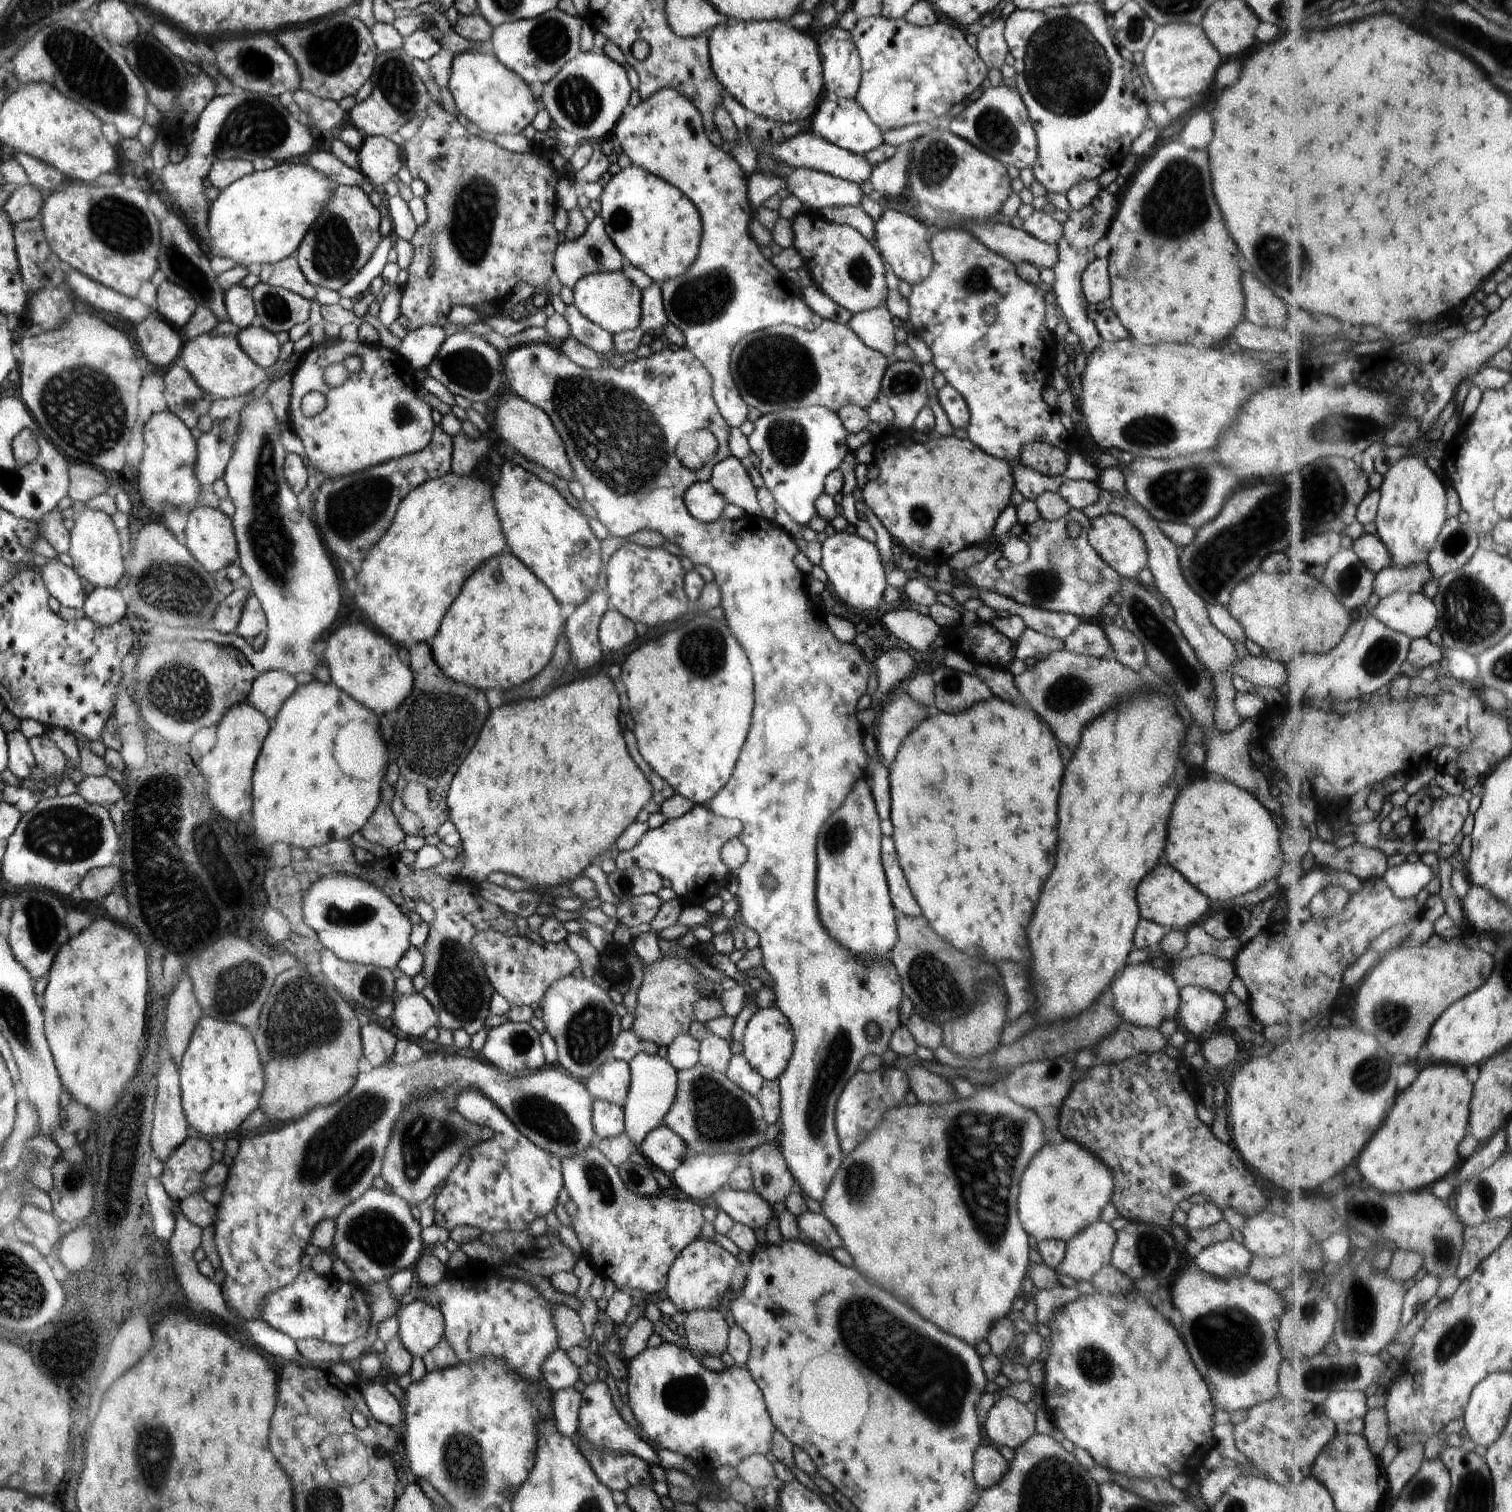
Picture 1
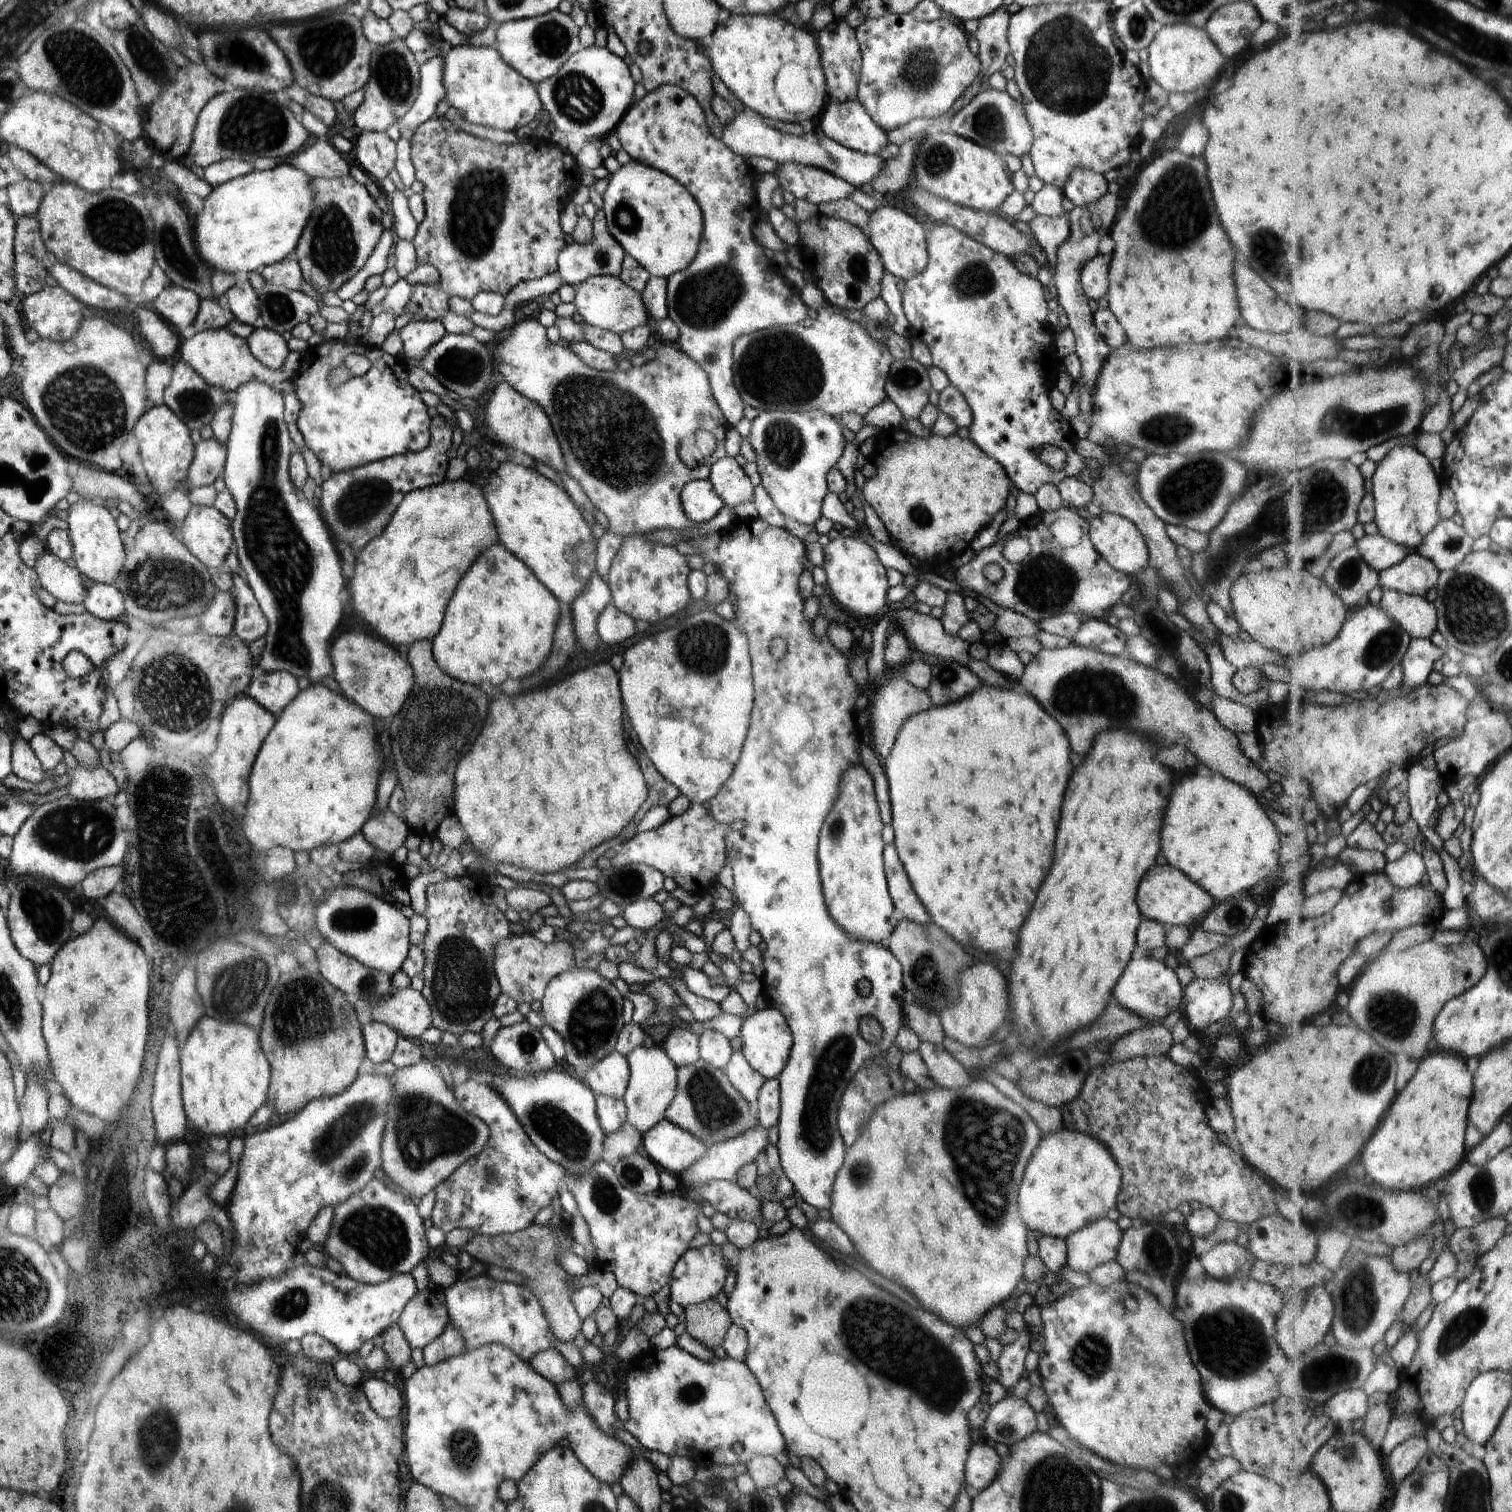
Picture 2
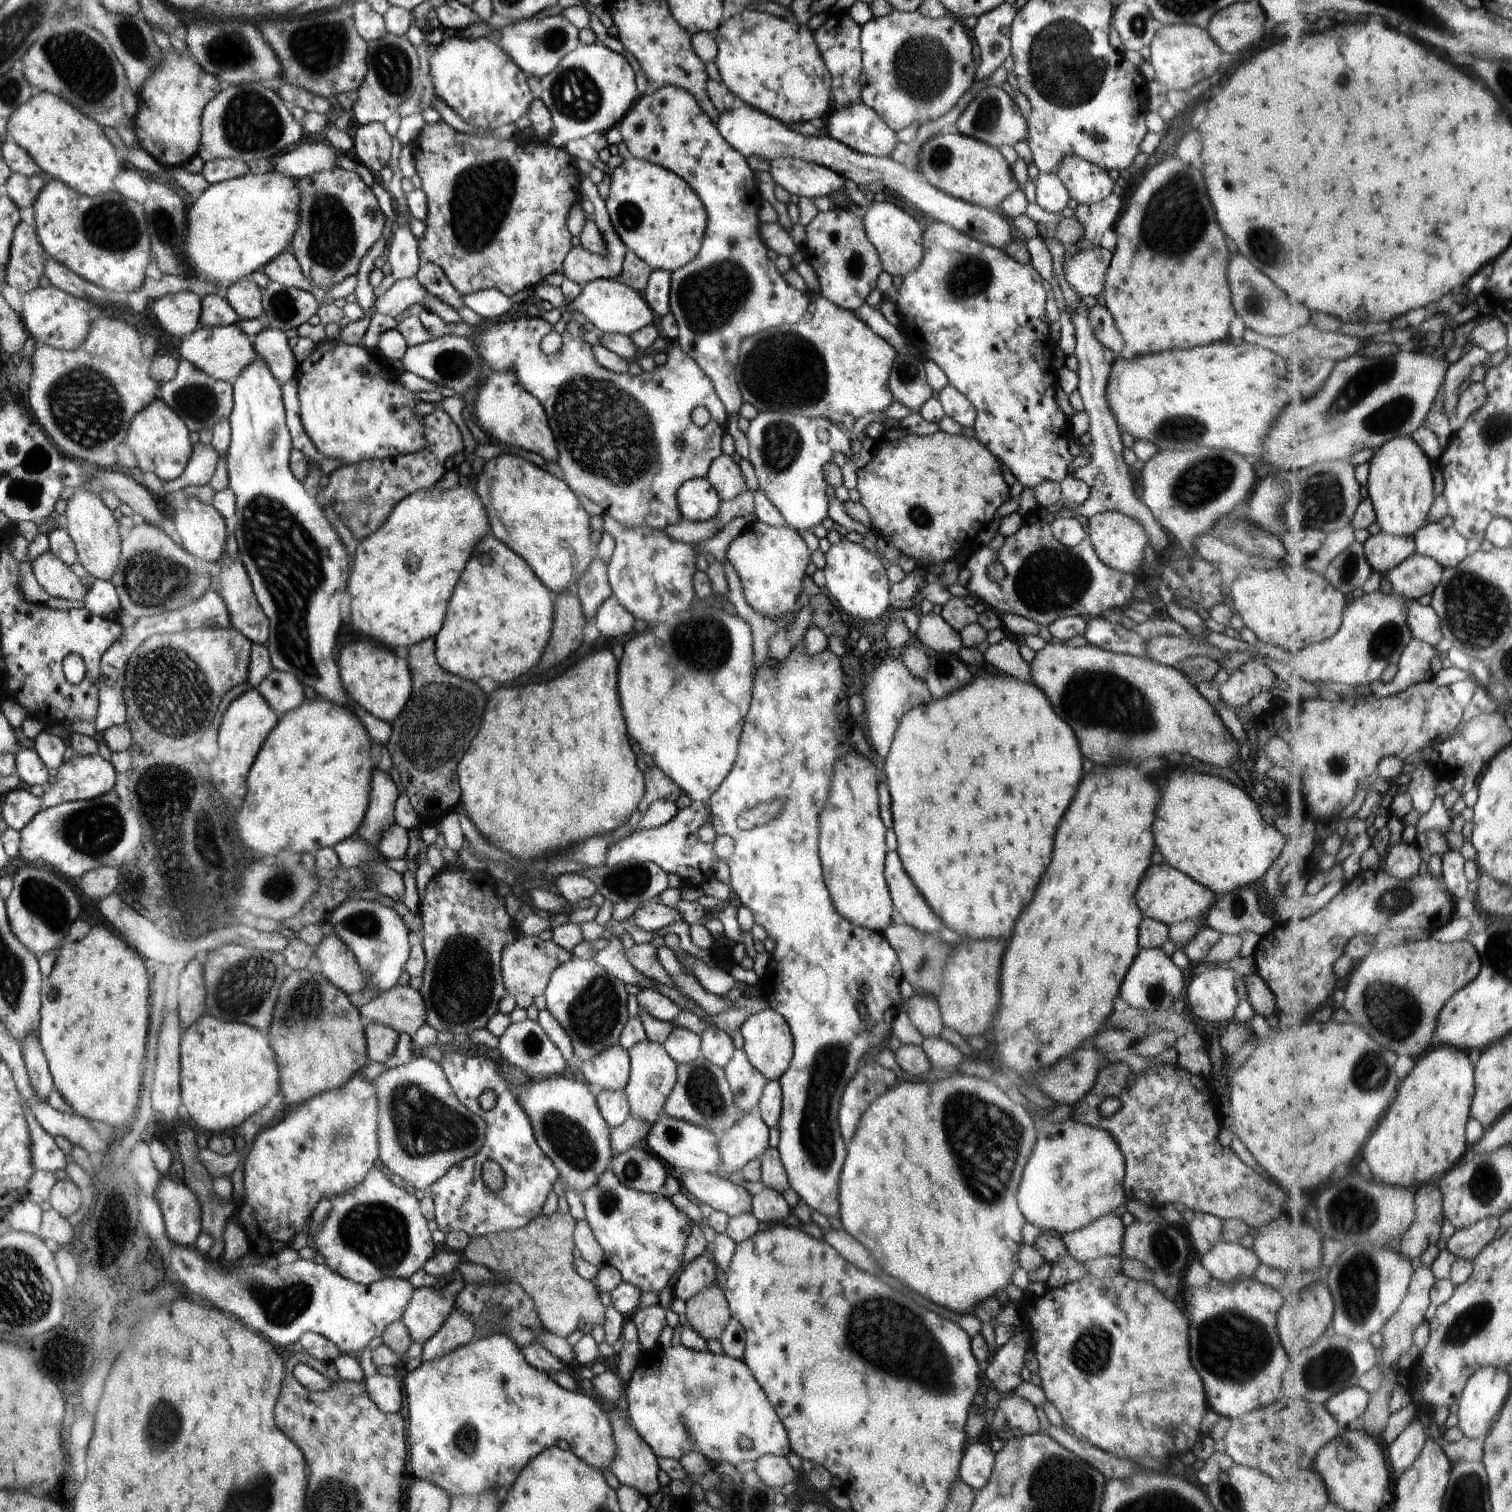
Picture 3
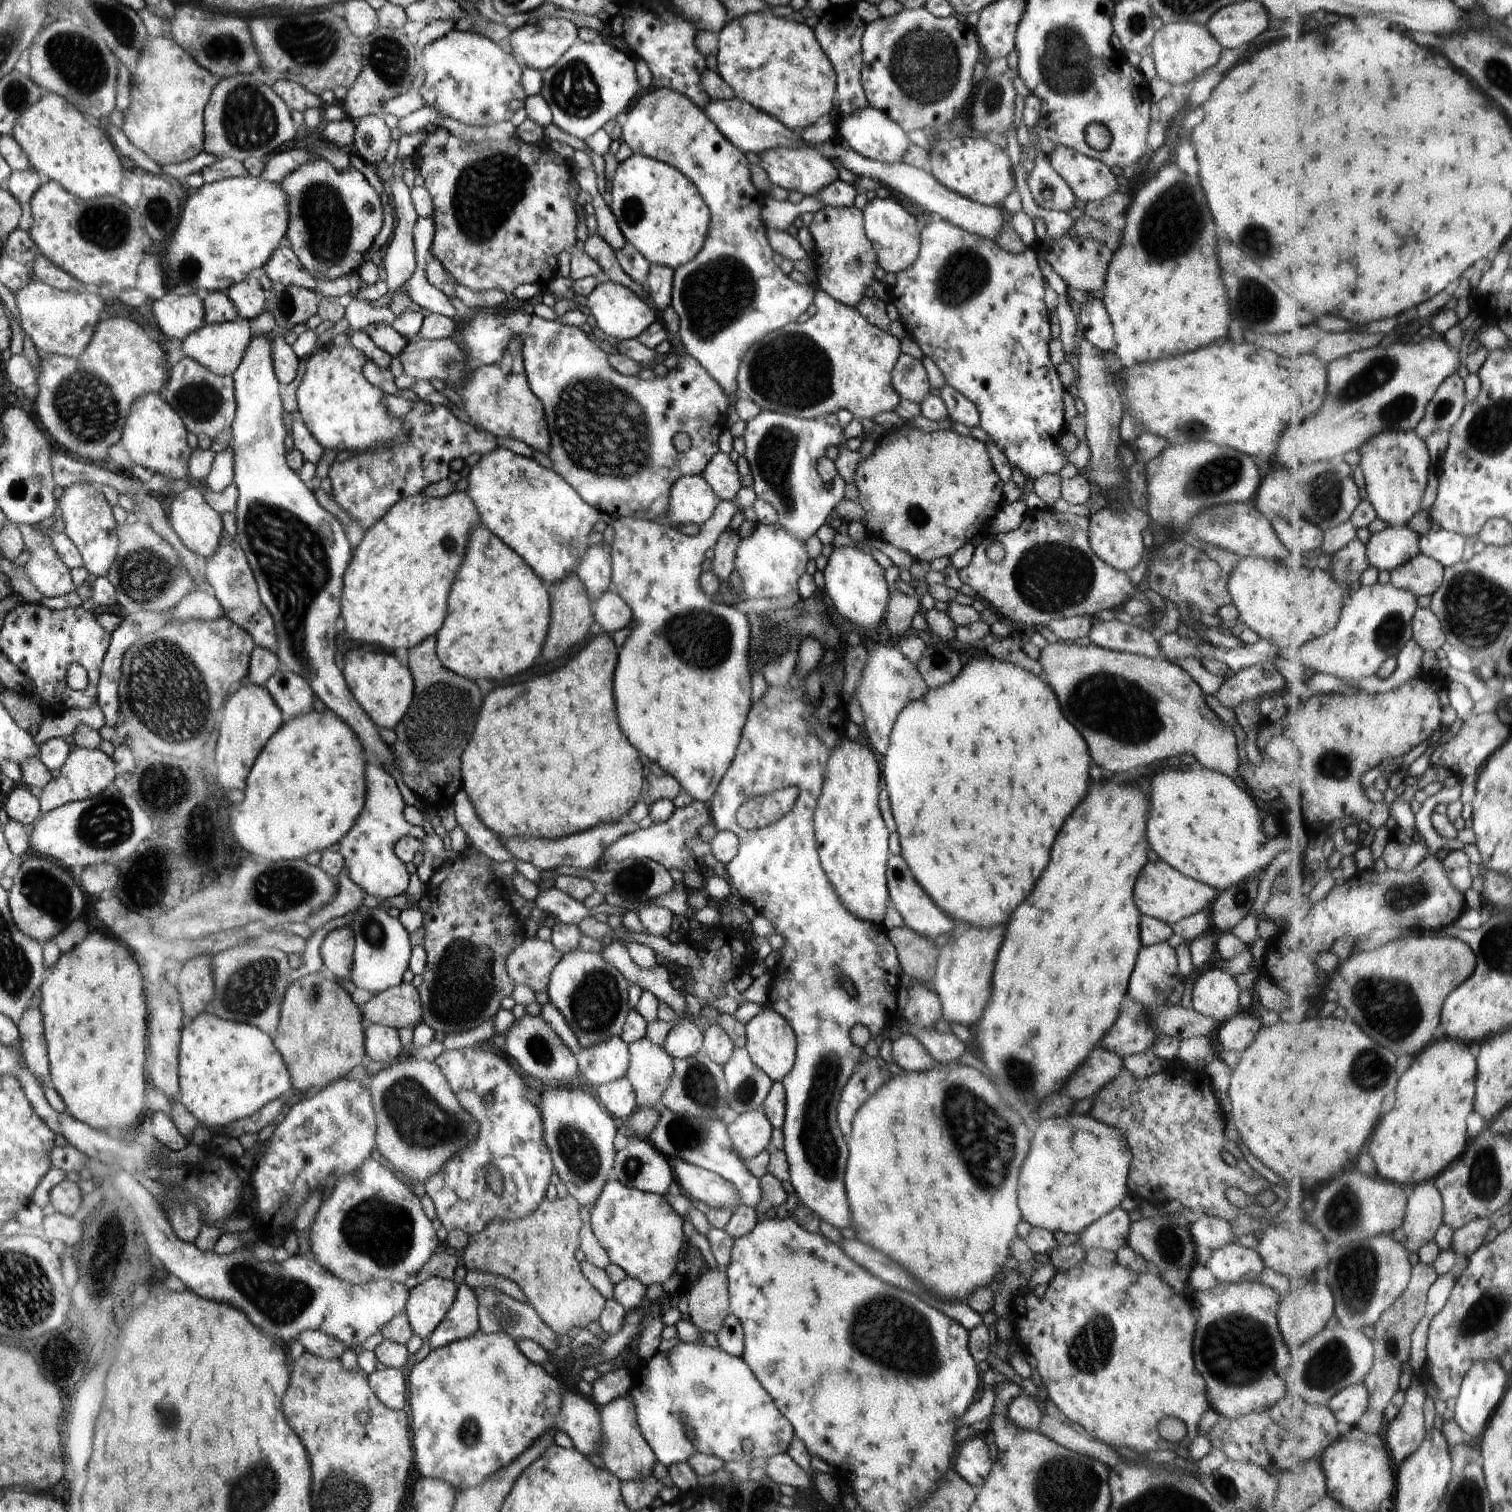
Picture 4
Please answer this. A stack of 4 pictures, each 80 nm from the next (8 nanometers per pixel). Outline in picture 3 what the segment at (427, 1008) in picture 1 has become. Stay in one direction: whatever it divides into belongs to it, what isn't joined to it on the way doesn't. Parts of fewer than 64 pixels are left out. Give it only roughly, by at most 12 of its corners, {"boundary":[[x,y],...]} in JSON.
{"boundary":[[411,985],[379,992],[362,1018],[411,1037],[427,1024],[422,994]]}

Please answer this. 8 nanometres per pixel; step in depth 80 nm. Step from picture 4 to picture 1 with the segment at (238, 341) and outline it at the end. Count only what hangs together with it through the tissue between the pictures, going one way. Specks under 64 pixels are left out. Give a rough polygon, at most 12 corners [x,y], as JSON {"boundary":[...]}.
{"boundary":[[234,335],[186,341],[179,362],[216,400],[252,393],[273,374]]}

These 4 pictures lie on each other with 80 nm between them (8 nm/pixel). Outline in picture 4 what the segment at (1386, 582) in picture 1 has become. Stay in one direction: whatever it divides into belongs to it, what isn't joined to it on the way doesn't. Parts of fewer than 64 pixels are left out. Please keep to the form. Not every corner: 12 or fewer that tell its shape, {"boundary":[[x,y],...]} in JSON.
{"boundary":[[1420,553],[1391,572],[1392,582],[1417,596],[1443,587],[1446,567]]}

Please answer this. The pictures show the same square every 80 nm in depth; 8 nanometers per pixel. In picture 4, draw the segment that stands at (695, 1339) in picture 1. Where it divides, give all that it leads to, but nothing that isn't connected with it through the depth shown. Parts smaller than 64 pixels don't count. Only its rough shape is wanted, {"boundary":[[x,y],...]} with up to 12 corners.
{"boundary":[[724,1270],[686,1294],[692,1324],[717,1334],[731,1313]]}

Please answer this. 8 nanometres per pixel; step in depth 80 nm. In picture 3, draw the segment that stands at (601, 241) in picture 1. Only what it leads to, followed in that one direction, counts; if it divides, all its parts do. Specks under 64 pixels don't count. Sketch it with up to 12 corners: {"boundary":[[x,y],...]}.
{"boundary":[[581,175],[605,254],[572,247],[561,274],[581,285],[616,279],[628,248],[614,232],[598,187]]}

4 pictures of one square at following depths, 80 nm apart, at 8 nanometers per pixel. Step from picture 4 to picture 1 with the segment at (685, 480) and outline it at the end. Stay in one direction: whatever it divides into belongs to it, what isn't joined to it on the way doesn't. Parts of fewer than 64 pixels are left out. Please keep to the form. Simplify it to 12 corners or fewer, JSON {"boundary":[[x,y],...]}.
{"boundary":[[710,481],[684,493],[688,512],[703,523],[720,519],[727,503]]}

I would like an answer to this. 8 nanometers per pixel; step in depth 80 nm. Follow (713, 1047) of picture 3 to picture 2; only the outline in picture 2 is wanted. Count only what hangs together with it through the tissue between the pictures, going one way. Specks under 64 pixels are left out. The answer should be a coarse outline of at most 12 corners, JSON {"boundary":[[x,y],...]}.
{"boundary":[[705,1031],[699,1056],[723,1070],[731,1060],[731,1041],[720,1032]]}

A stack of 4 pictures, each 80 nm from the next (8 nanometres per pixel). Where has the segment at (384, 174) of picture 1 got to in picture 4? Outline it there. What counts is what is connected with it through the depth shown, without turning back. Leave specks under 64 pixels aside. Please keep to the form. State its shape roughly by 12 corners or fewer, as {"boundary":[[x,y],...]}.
{"boundary":[[384,118],[354,122],[353,153],[366,164],[384,160],[392,141]]}

